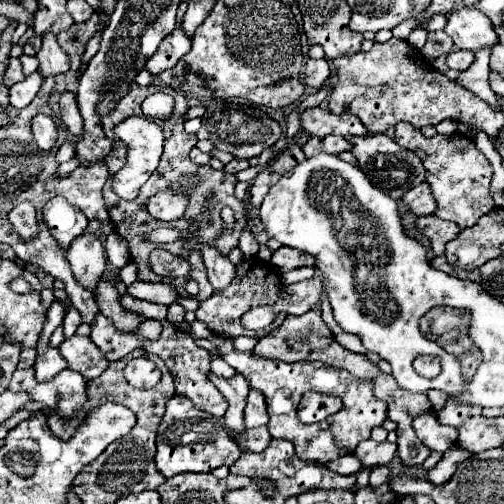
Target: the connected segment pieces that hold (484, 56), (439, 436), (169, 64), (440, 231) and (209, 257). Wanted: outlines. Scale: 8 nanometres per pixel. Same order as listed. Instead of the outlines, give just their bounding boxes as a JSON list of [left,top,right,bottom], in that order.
[[457,48,499,110],[413,412,457,452],[145,28,191,76],[417,216,459,256],[203,246,235,290]]

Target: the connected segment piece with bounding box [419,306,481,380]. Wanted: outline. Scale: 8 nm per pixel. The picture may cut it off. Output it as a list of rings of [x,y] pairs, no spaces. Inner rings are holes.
[[[431,308],[421,320],[419,328],[421,334],[435,344],[439,344],[443,350],[459,358],[461,374],[465,380],[471,380],[473,372],[477,370],[481,362],[481,352],[473,346],[467,334],[471,314],[463,308]]]

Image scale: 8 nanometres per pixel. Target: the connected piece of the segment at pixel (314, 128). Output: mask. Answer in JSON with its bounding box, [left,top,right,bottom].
[301,108,369,136]

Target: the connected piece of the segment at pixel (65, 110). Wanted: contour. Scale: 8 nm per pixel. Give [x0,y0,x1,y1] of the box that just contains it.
[61,92,83,136]

